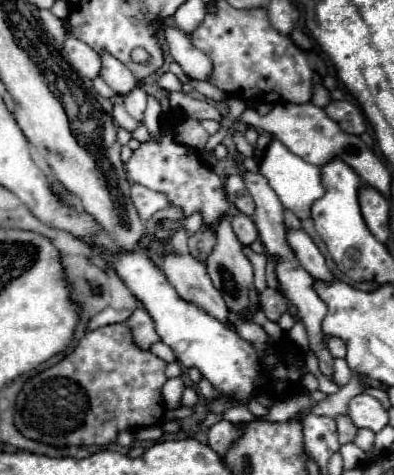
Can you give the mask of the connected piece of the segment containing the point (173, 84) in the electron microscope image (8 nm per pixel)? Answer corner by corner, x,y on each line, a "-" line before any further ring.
164,72
158,78
158,86
160,88
166,88
166,90
180,90
180,80
172,72

